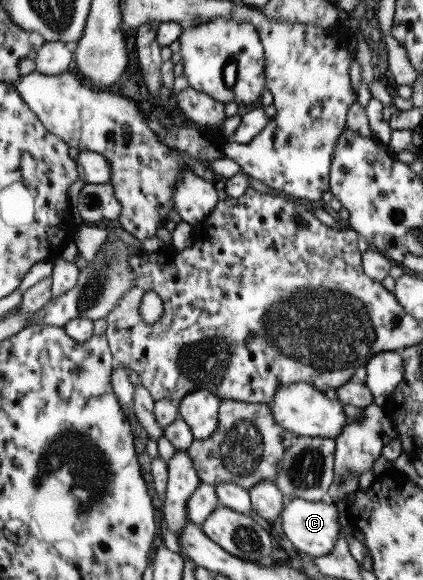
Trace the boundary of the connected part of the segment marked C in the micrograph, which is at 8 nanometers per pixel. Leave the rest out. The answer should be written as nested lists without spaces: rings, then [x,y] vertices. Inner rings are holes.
[[[292,498],[284,502],[282,512],[279,514],[280,526],[284,536],[292,543],[292,546],[310,557],[322,557],[328,554],[339,536],[339,524],[336,516],[336,508],[328,500],[308,502],[300,498]]]

